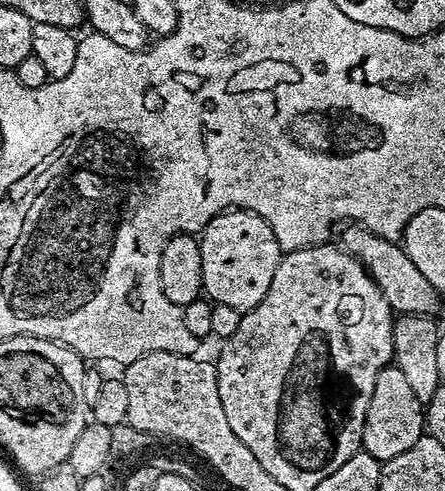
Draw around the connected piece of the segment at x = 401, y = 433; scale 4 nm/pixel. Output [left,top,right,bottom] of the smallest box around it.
[362,364,425,462]

